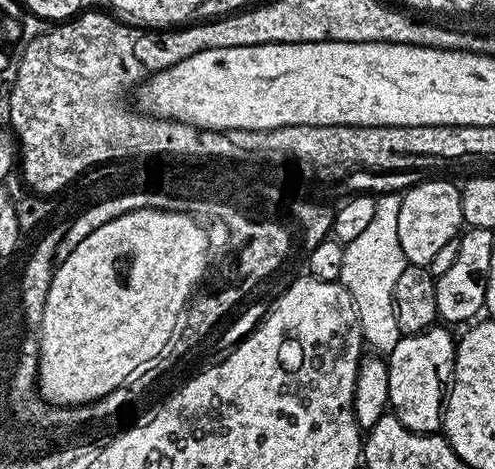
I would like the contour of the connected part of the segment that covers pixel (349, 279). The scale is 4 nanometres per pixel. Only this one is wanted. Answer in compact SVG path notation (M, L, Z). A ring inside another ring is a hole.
M379 195L375 200L373 218L369 225L354 241L349 241L343 248L341 273L338 282L353 297L357 309L359 324L363 330L364 344L371 345L374 339L394 341L400 338L399 326L395 320L393 288L397 286L401 273L409 265L397 241L397 213L401 213L401 198L396 195Z

